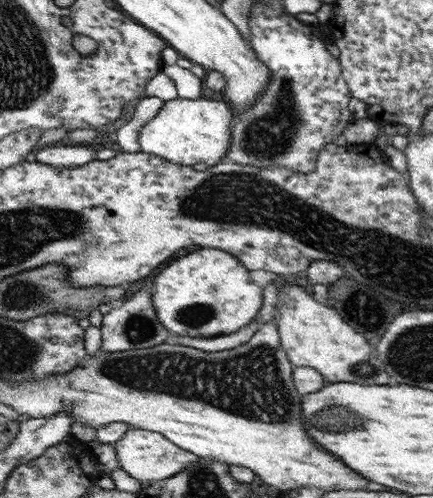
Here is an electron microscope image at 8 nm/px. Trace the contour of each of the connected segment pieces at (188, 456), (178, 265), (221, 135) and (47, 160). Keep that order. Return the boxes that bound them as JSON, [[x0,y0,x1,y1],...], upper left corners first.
[[112,428,199,482],[151,248,262,336],[138,98,232,166],[35,145,96,168]]

